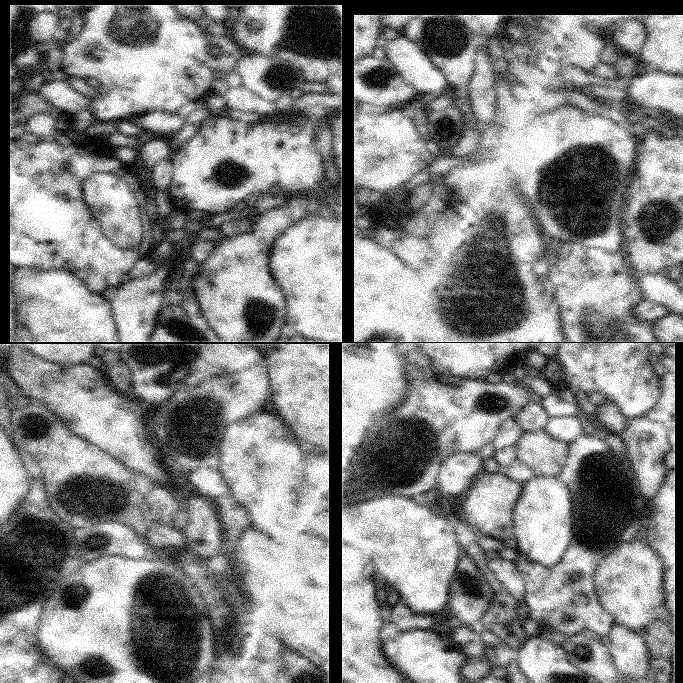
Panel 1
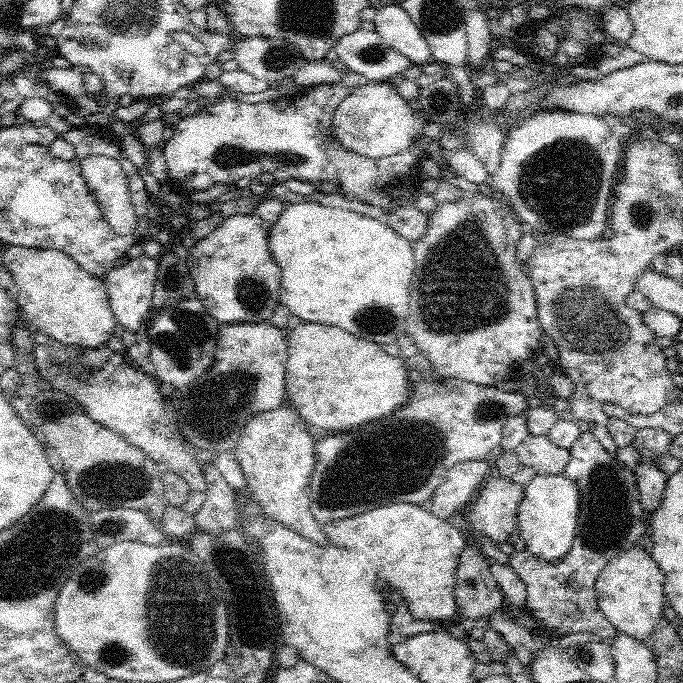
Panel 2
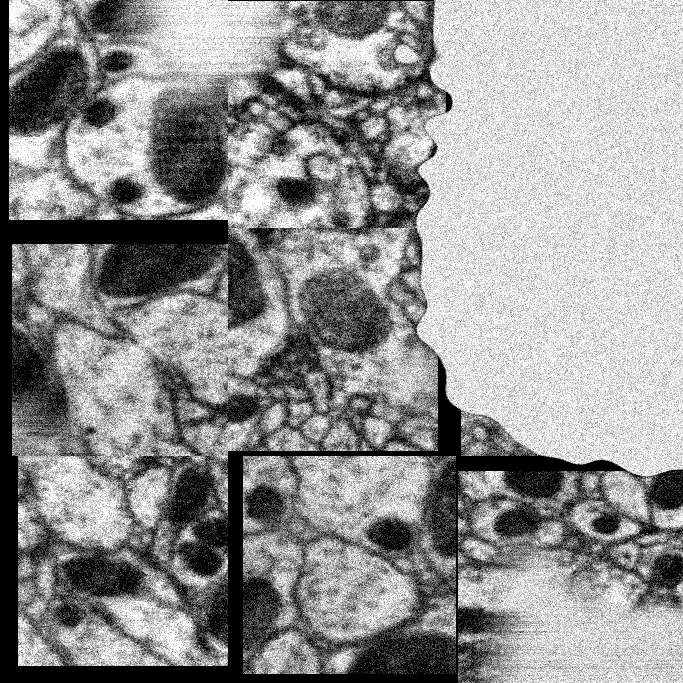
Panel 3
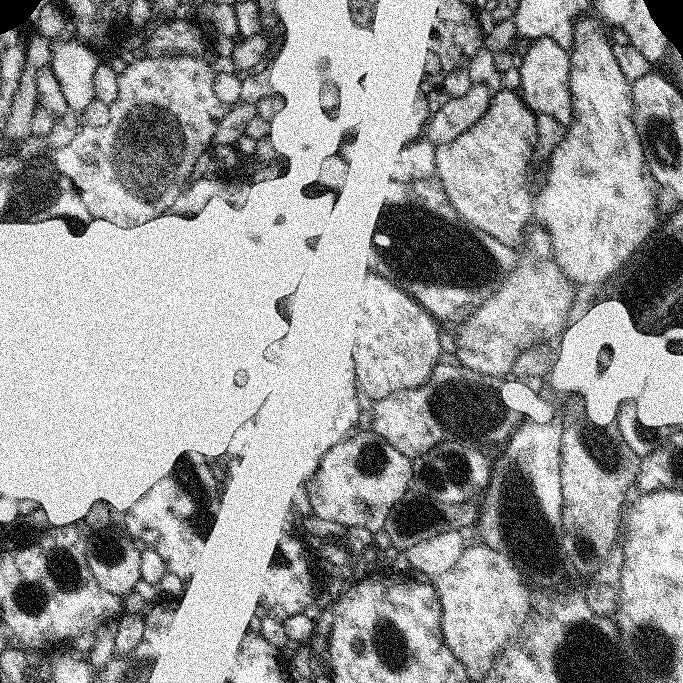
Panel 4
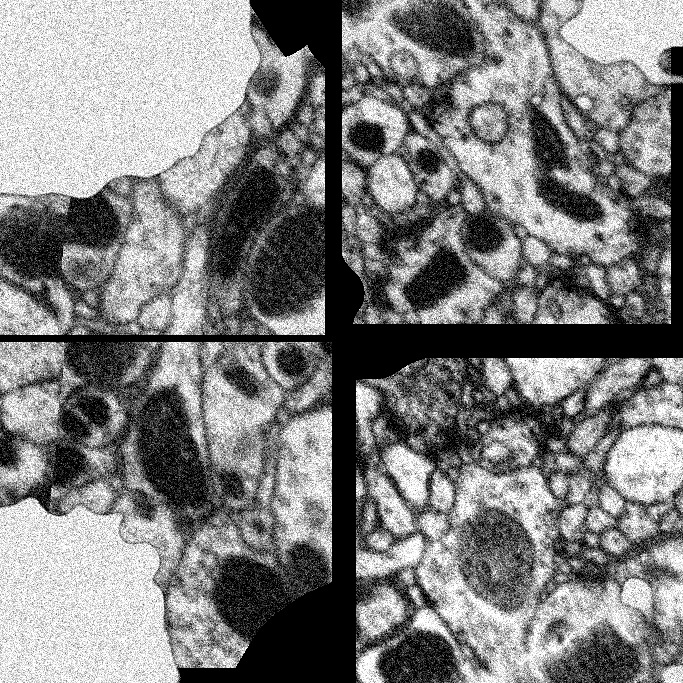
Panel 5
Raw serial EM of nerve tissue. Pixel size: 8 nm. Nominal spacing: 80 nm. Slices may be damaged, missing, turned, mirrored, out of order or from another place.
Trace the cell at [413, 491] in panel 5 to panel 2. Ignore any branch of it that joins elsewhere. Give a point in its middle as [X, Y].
[676, 296]

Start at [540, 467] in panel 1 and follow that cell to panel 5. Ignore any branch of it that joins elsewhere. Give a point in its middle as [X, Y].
[636, 523]

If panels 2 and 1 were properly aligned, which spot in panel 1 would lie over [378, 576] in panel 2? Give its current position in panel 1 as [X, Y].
[374, 568]

